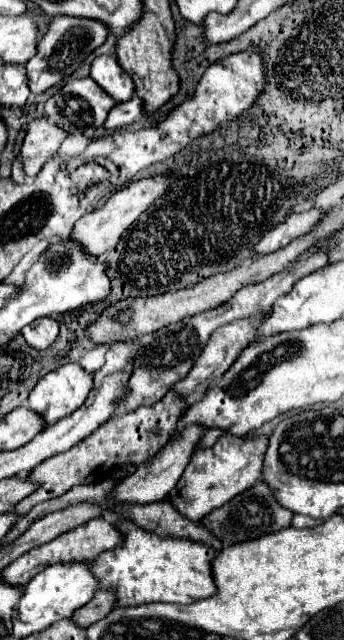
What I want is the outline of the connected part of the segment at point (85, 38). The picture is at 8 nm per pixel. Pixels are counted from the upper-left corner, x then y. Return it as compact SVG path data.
M55 16L49 24L47 34L39 42L39 52L25 64L27 68L27 84L33 94L45 94L49 88L67 80L81 62L99 48L107 38L107 28L97 20L75 20L71 16Z

